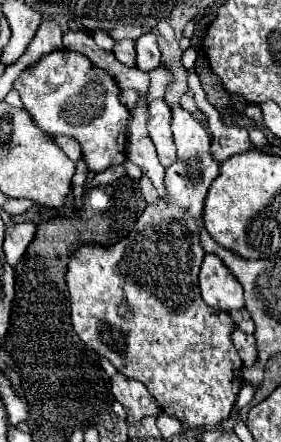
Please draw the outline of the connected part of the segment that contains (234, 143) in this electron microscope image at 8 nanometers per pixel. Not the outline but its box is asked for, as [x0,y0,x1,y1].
[211,124,253,162]

